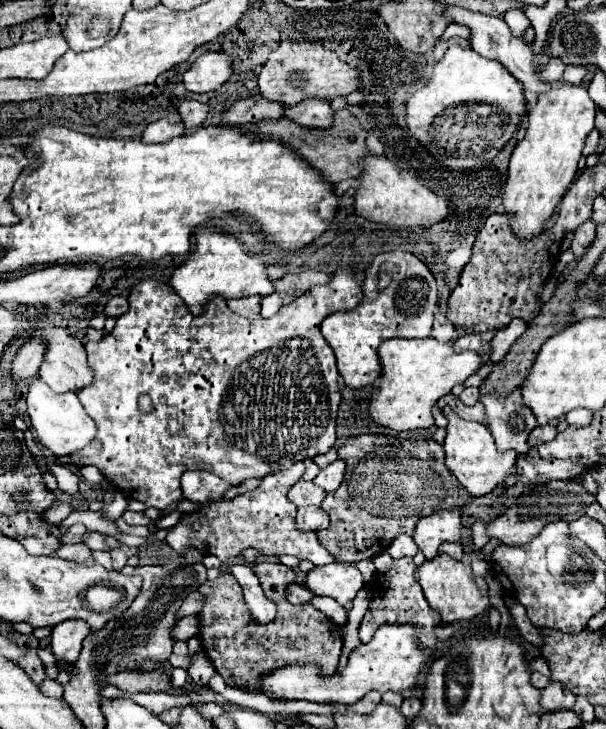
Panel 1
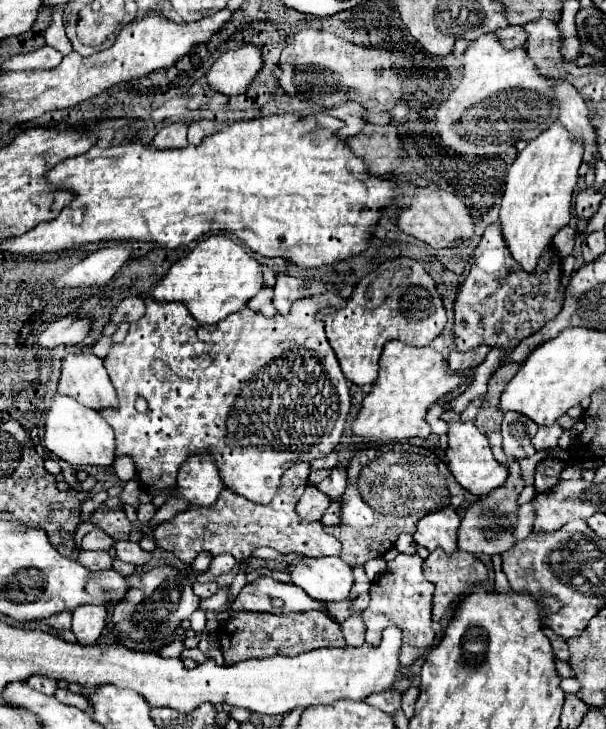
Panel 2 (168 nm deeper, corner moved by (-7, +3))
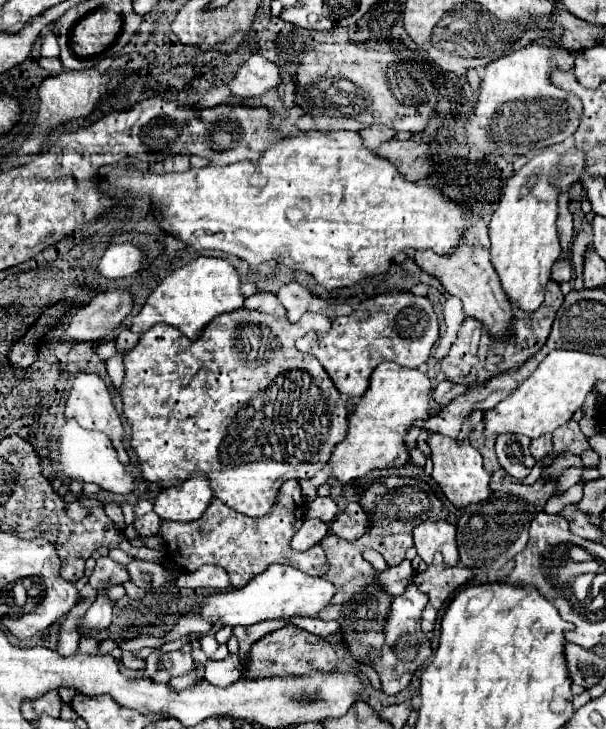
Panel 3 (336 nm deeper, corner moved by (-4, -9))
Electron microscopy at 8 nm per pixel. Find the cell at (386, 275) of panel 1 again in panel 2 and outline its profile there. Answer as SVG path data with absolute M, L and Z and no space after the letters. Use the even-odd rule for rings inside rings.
M394 258L364 276L344 308L326 308L320 320L324 320L326 338L336 352L344 376L358 386L366 386L376 382L380 350L388 340L428 346L442 334L446 310L434 280L426 274L422 264L410 258Z

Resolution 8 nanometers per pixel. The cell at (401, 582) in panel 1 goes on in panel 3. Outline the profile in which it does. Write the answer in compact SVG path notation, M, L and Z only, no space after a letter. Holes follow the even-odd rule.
M415 580L407 584L401 596L391 598L389 616L385 620L385 644L381 646L379 652L377 650L369 652L369 656L373 658L373 668L381 678L381 686L385 694L401 692L411 682L415 670L423 666L425 660L433 654L427 636L421 632L421 612L427 606L427 600L429 596L425 596L425 592L419 592Z

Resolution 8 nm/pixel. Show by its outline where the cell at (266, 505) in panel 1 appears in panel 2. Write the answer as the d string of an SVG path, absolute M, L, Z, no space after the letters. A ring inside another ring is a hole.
M298 462L292 468L288 468L282 476L282 484L274 496L274 500L266 506L254 504L240 494L232 494L232 490L224 488L216 504L212 506L190 506L184 512L178 512L168 522L158 524L156 528L156 544L168 552L174 552L176 558L180 558L184 564L190 564L198 552L206 550L212 556L230 552L238 562L252 556L252 552L260 546L274 548L280 554L304 554L304 556L340 556L340 542L336 542L334 536L324 532L324 526L320 522L316 524L304 524L296 516L296 502L300 500L306 484L308 484L310 464Z

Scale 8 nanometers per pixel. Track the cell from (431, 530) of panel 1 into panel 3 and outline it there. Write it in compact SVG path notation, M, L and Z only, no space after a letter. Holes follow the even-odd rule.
M425 520L413 530L413 538L415 538L417 554L423 558L423 562L431 564L437 552L443 554L443 560L449 566L455 566L459 562L453 524L445 520L437 520L437 522Z

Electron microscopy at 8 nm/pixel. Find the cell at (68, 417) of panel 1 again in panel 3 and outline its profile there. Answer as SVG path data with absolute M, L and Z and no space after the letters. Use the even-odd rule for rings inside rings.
M65 420L63 428L59 430L57 444L59 444L59 458L53 460L53 468L59 476L81 482L95 482L103 490L117 494L133 492L133 476L129 474L129 470L125 470L125 466L121 466L121 462L117 460L117 452L105 434L85 430L75 420Z

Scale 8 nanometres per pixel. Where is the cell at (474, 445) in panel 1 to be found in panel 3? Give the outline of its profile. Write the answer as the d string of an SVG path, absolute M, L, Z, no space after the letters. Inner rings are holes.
M431 434L427 442L429 442L429 448L431 448L431 460L433 460L433 474L431 476L441 486L443 494L457 508L481 502L489 496L489 492L491 492L491 488L489 488L491 474L483 468L481 454L479 454L479 450L475 450L469 444L469 440L457 442L455 438L447 438L447 436L441 436L441 434Z

